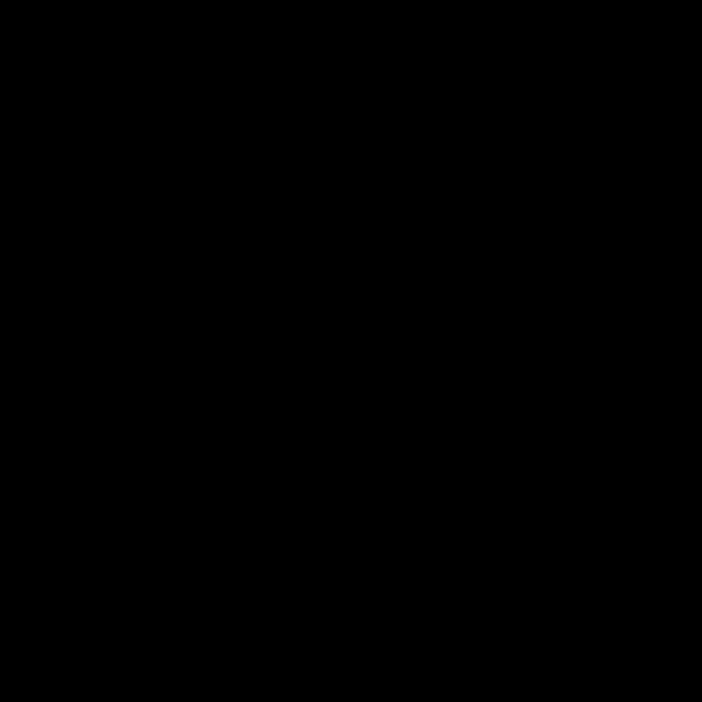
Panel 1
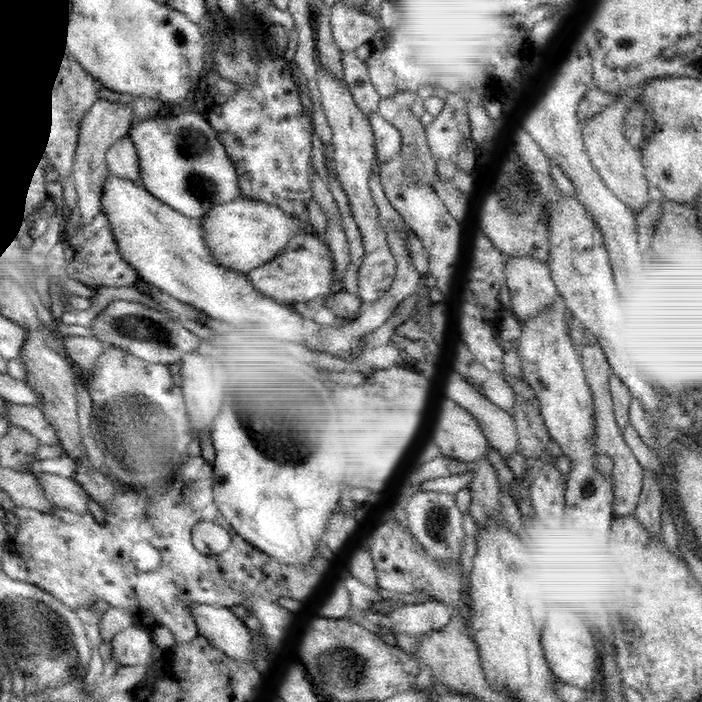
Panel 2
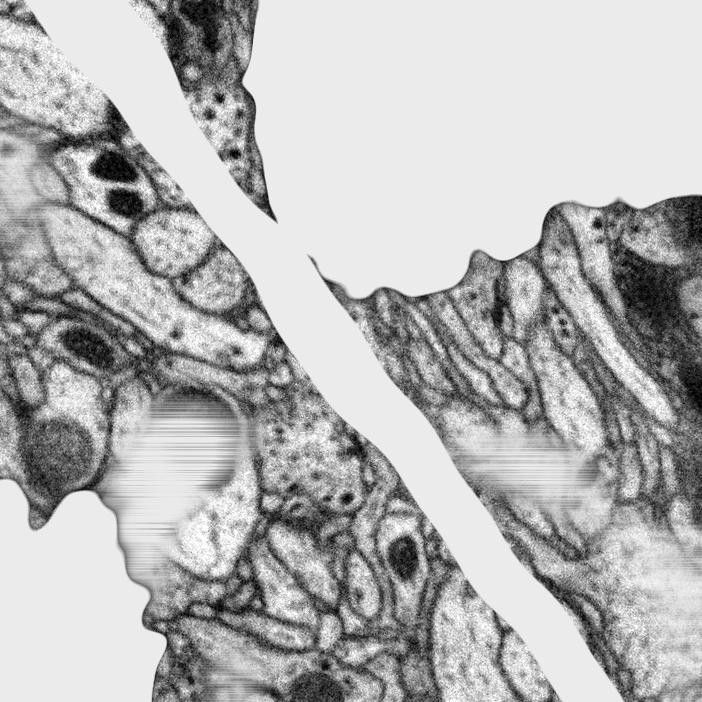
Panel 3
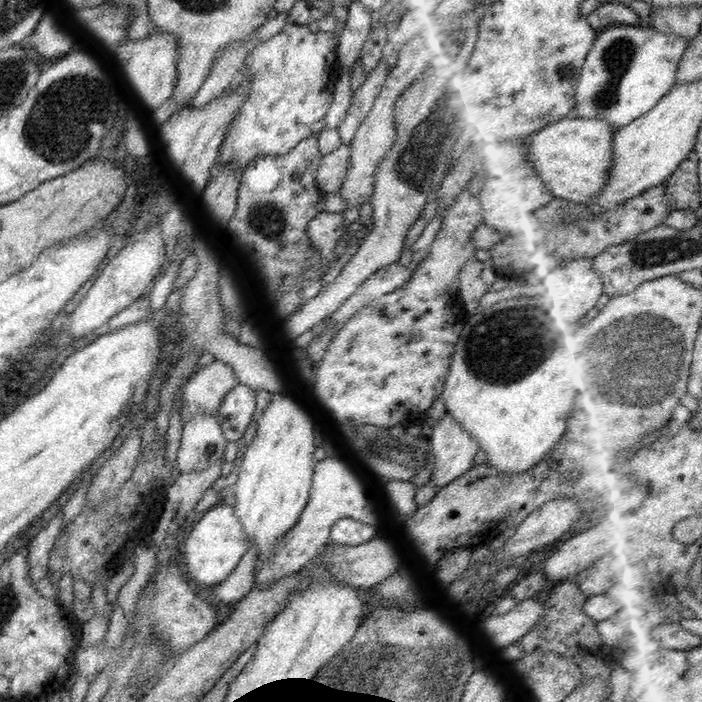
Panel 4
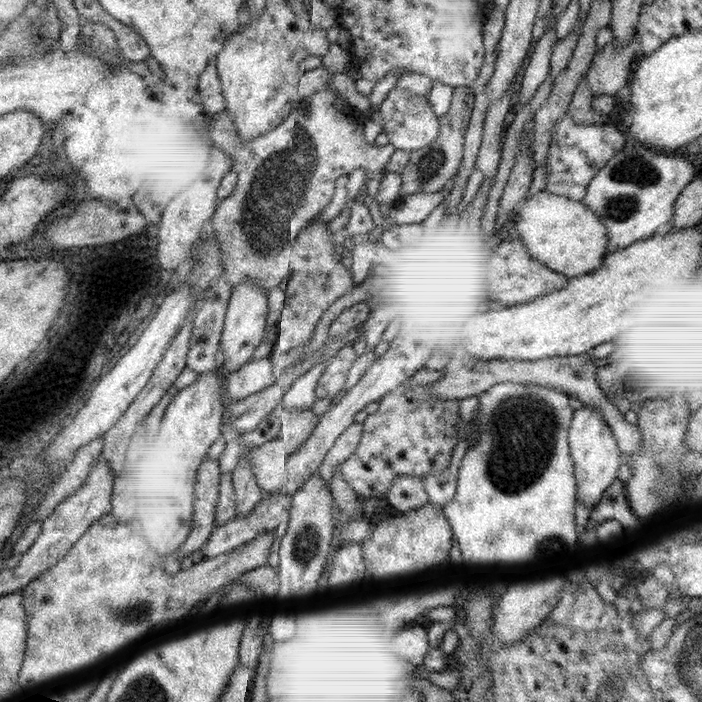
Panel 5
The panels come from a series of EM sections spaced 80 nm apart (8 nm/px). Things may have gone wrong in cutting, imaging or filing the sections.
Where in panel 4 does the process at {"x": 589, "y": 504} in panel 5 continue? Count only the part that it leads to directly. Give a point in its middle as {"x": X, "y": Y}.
{"x": 573, "y": 290}

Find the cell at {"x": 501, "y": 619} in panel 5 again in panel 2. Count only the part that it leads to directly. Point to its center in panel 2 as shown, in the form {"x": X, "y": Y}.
{"x": 220, "y": 626}

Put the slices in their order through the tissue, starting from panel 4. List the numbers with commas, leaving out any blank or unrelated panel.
4, 2, 3, 5

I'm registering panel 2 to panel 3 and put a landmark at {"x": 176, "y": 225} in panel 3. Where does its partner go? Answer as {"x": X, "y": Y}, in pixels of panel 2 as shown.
{"x": 263, "y": 217}

